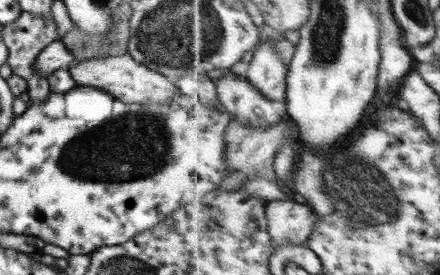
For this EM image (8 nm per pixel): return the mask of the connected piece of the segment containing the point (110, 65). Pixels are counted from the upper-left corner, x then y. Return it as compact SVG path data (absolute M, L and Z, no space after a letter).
M128 53L105 58L86 59L77 65L67 68L72 78L79 86L94 87L107 92L112 99L123 103L169 103L180 96L178 87L167 76L149 69L142 63L137 63Z

